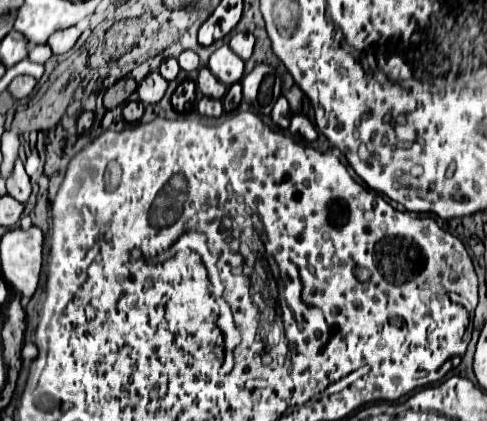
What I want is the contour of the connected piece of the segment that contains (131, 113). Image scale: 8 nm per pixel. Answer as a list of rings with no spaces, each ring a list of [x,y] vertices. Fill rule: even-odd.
[[[129,101],[123,107],[123,119],[125,123],[137,123],[143,115],[143,105],[139,101]]]

